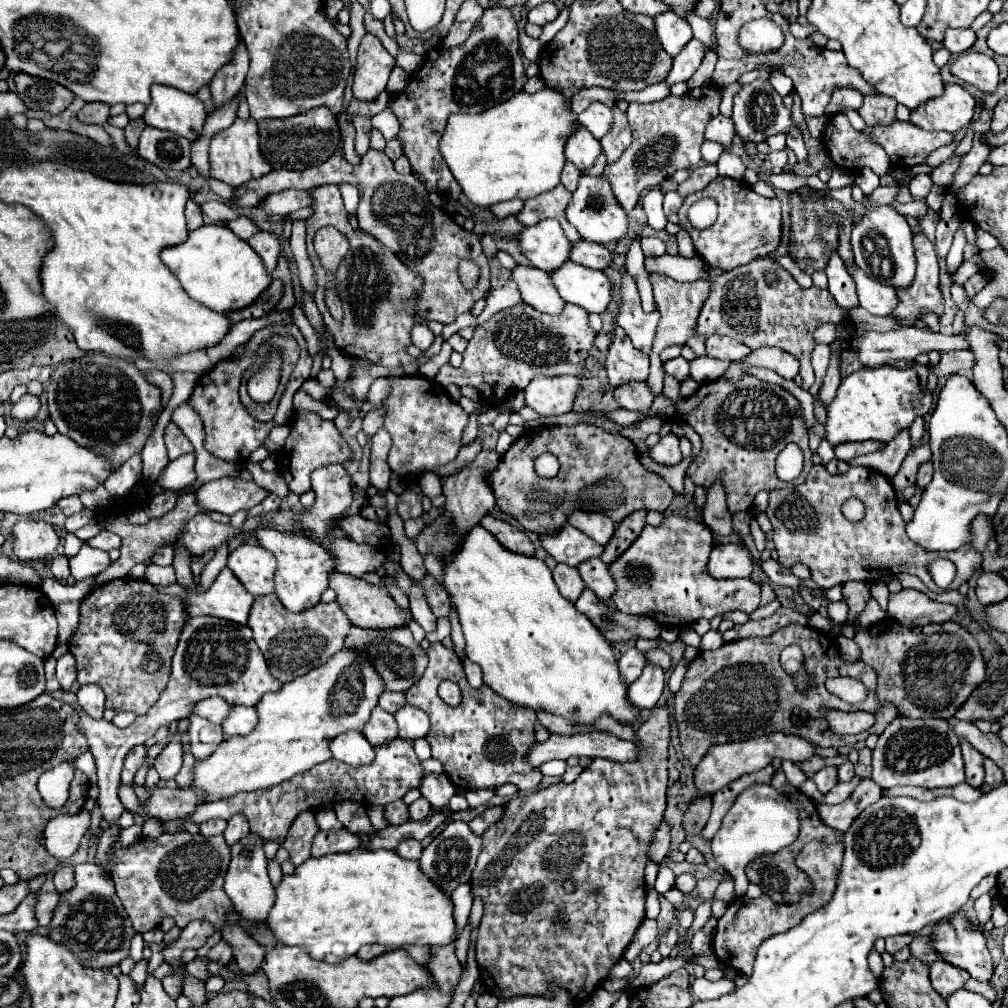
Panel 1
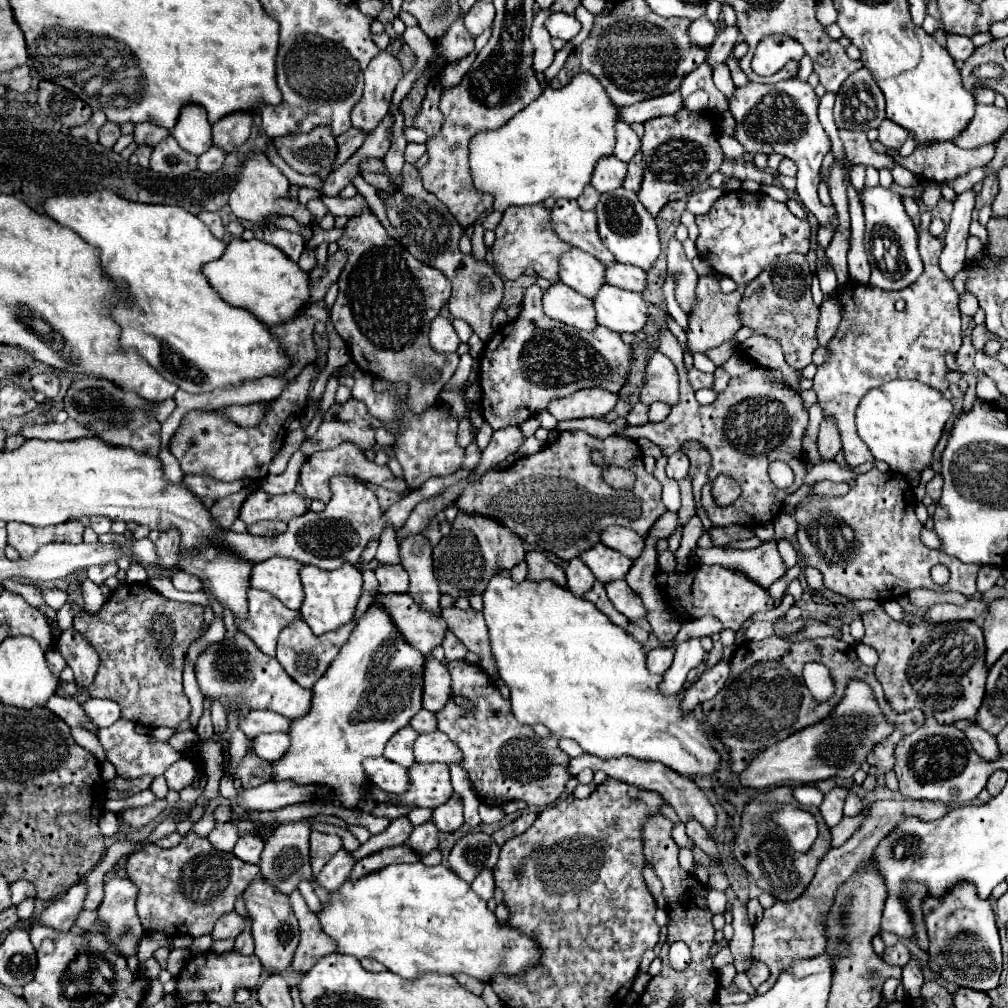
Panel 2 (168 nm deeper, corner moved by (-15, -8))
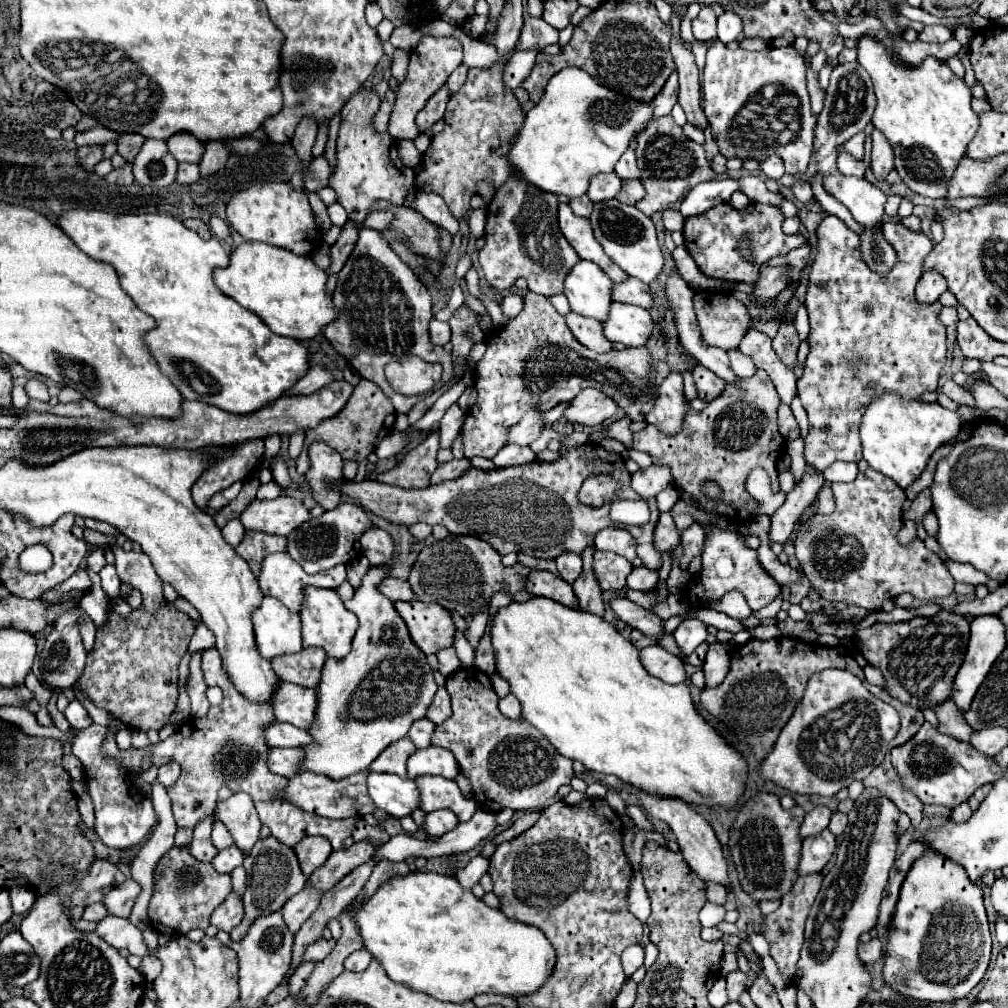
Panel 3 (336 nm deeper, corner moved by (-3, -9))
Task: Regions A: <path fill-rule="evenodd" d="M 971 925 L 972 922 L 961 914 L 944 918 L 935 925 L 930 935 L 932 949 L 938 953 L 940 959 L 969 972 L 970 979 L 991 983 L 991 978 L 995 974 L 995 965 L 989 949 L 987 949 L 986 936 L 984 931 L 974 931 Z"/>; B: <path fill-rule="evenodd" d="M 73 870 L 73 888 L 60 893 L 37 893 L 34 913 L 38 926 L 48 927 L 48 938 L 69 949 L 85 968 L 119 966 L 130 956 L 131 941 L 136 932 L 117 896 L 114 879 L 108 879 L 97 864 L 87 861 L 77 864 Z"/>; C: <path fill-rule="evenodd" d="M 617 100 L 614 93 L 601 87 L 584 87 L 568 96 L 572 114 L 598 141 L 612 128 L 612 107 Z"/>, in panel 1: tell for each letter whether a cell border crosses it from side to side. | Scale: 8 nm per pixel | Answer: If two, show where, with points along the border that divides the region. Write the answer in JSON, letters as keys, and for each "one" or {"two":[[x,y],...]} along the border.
{"A":"one","B":{"two":[[59,893],[56,905],[47,924],[48,926]]},"C":{"two":[[611,108],[602,102],[594,100],[576,115]]}}

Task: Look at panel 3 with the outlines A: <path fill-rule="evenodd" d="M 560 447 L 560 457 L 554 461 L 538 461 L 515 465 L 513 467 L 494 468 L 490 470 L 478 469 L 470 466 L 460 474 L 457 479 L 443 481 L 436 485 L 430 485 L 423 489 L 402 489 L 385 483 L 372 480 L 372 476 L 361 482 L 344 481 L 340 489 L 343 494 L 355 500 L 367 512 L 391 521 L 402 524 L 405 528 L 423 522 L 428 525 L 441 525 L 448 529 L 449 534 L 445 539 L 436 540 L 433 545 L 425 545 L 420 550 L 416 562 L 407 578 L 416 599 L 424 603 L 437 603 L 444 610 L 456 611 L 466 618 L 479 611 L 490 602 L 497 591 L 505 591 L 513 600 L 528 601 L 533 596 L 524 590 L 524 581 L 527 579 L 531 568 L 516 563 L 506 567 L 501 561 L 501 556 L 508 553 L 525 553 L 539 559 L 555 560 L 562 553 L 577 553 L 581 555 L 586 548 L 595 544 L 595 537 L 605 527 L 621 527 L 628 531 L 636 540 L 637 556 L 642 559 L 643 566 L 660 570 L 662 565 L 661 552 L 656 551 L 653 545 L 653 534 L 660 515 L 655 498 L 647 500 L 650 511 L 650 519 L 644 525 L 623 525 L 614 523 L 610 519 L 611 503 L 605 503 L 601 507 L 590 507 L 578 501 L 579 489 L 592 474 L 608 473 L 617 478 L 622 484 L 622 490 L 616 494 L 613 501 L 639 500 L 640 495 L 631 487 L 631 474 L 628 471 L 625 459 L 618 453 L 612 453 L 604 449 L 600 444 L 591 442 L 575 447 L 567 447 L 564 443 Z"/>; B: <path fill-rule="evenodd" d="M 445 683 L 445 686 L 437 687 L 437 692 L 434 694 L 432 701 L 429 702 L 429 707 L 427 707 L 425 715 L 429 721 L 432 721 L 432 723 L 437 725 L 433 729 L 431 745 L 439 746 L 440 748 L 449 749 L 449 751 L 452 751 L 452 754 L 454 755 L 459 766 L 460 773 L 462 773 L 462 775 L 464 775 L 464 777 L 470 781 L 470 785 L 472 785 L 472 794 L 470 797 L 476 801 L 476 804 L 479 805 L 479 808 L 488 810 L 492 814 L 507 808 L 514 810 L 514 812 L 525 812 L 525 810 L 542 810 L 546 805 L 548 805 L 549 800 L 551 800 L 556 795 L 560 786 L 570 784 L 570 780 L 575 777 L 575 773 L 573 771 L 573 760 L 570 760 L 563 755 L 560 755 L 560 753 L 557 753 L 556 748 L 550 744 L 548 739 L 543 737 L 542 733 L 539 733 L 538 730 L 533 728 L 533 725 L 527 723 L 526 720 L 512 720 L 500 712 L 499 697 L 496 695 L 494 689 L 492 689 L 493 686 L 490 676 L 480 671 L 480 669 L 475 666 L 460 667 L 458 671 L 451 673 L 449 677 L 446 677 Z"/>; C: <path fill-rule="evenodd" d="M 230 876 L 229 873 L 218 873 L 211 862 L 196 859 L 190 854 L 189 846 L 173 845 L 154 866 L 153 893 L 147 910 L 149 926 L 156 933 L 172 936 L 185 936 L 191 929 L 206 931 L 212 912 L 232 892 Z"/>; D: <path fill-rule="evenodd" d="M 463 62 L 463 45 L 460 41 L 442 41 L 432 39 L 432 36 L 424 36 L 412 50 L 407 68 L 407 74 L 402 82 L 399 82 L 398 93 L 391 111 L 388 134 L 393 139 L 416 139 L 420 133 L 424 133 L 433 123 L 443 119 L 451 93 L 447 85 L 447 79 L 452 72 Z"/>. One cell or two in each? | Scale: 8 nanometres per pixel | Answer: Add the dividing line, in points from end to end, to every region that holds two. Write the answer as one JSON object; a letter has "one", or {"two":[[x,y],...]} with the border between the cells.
{"A":{"two":[[449,534],[471,534],[478,536],[487,542],[500,556]]},"B":{"two":[[445,685],[450,697],[451,712],[437,725]]},"C":"one","D":{"two":[[446,84],[442,84],[415,115],[415,125],[420,132]]}}

